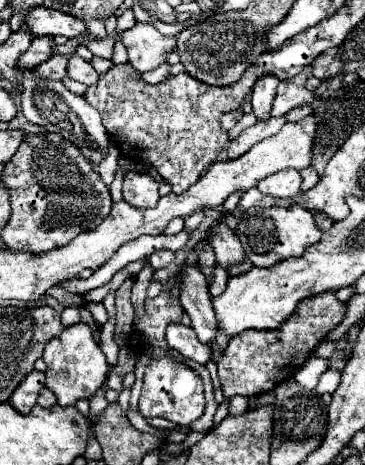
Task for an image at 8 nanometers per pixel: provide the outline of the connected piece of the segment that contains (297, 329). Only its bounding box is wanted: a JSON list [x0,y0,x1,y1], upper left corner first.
[218,291,346,401]

